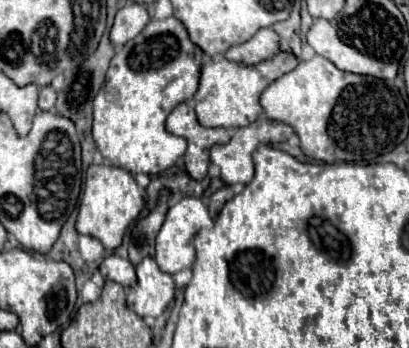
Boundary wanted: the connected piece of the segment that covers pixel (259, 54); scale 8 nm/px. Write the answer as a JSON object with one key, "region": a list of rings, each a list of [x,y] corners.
{"region":[[[262,28],[248,42],[232,46],[224,56],[232,62],[242,62],[242,64],[252,66],[252,64],[258,64],[258,62],[270,58],[278,50],[280,50],[278,34],[272,28]]]}

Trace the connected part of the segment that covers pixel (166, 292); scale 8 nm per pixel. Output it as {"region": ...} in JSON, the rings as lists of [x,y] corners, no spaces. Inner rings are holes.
{"region":[[[146,256],[136,266],[136,276],[138,282],[128,290],[128,308],[142,318],[160,316],[174,298],[176,286],[172,276],[162,272],[152,256]]]}

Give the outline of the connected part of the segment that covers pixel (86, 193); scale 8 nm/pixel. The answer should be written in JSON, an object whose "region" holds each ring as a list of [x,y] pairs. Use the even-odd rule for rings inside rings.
{"region":[[[92,164],[86,172],[76,230],[78,234],[88,234],[98,238],[106,250],[114,250],[122,244],[122,236],[126,228],[134,218],[138,218],[142,208],[144,208],[144,198],[140,194],[134,176],[128,170],[108,164],[98,164],[98,166]]]}

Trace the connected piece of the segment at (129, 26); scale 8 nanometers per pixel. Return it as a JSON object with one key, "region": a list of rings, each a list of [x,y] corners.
{"region":[[[128,4],[122,10],[118,10],[116,18],[114,18],[114,26],[110,30],[110,42],[114,46],[122,46],[128,40],[132,40],[134,36],[138,36],[138,32],[142,32],[142,28],[148,24],[150,16],[144,4]]]}

